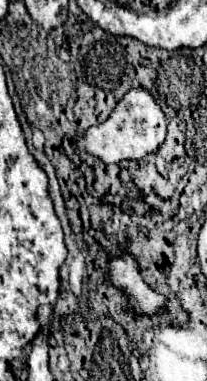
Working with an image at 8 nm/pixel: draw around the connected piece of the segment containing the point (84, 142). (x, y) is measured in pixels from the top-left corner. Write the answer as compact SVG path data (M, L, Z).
M133 88L121 98L121 102L111 114L111 120L91 126L89 130L77 134L77 148L85 150L87 154L99 158L105 164L117 164L123 160L143 158L145 154L155 152L159 144L165 140L165 134L167 122L157 102L145 88Z

